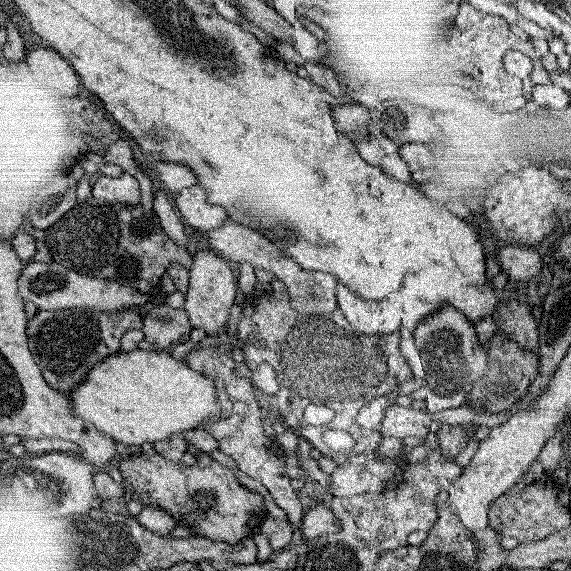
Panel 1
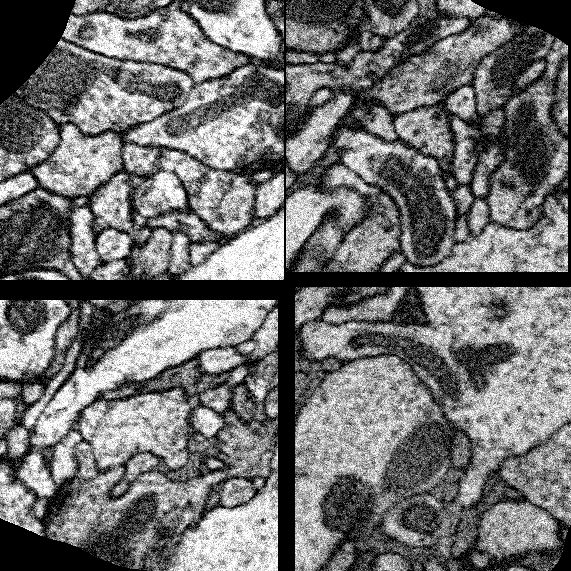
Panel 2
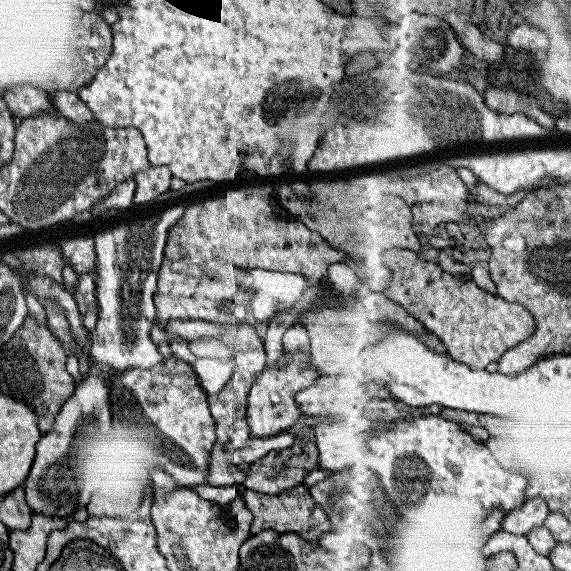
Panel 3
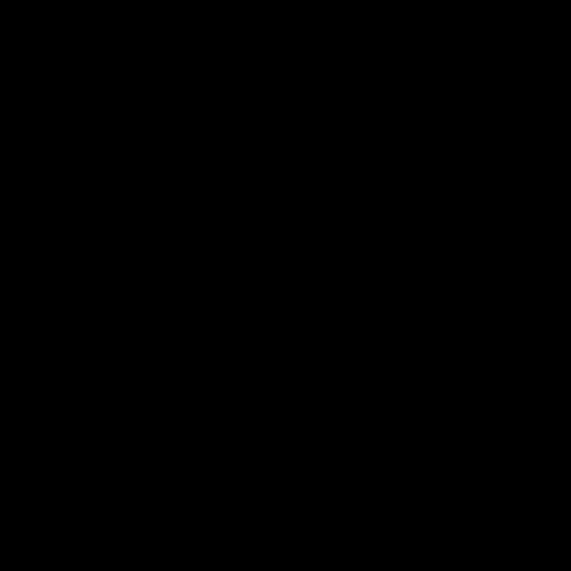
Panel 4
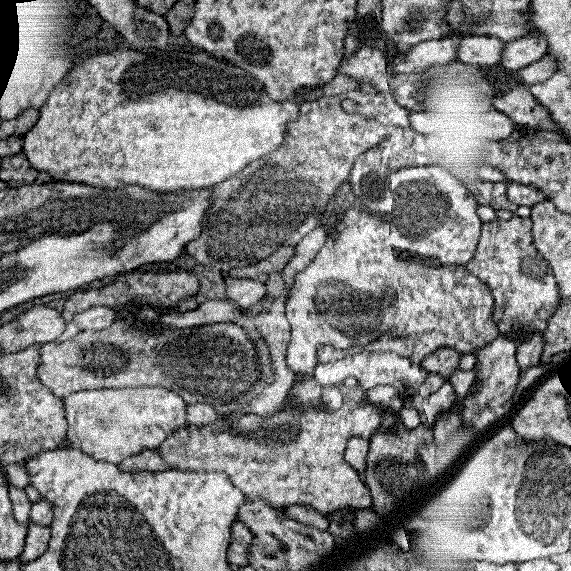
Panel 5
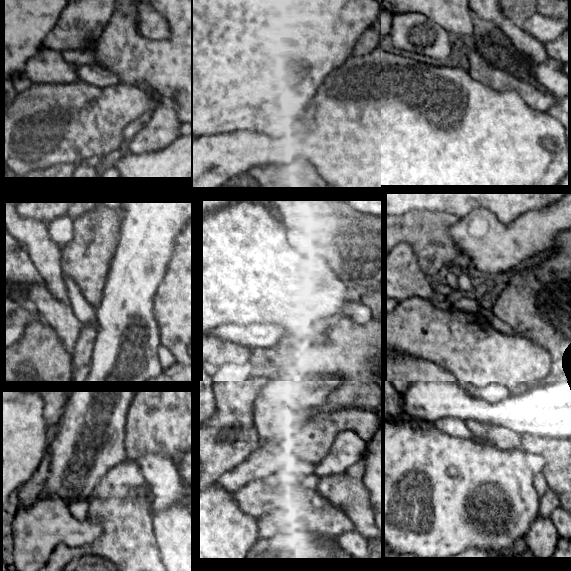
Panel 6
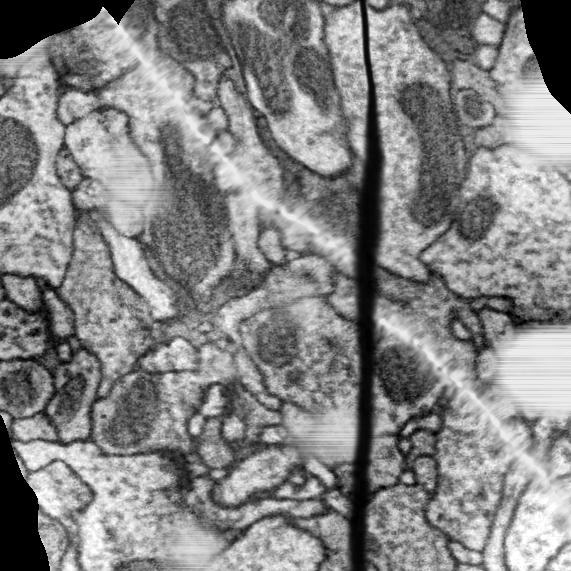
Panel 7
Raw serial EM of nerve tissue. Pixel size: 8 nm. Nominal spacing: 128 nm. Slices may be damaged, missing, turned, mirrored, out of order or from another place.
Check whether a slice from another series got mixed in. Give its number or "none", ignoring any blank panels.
1

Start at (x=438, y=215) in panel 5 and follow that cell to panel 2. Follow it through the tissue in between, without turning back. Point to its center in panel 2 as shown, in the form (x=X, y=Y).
(x=477, y=217)

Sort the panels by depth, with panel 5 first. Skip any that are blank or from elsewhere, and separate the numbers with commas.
5, 7, 6, 3, 2

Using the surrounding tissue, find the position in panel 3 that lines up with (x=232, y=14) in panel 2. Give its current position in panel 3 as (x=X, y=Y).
(x=73, y=469)

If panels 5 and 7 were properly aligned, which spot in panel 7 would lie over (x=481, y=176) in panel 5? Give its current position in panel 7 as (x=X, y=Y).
(x=440, y=425)

